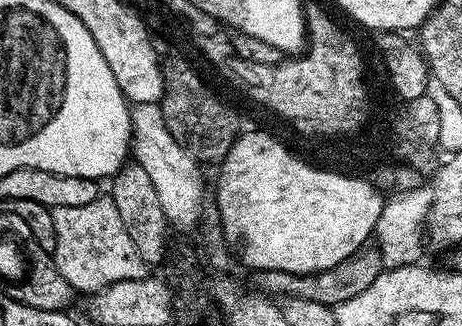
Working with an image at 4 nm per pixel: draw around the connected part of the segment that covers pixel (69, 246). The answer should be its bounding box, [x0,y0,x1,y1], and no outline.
[52,195,145,294]

